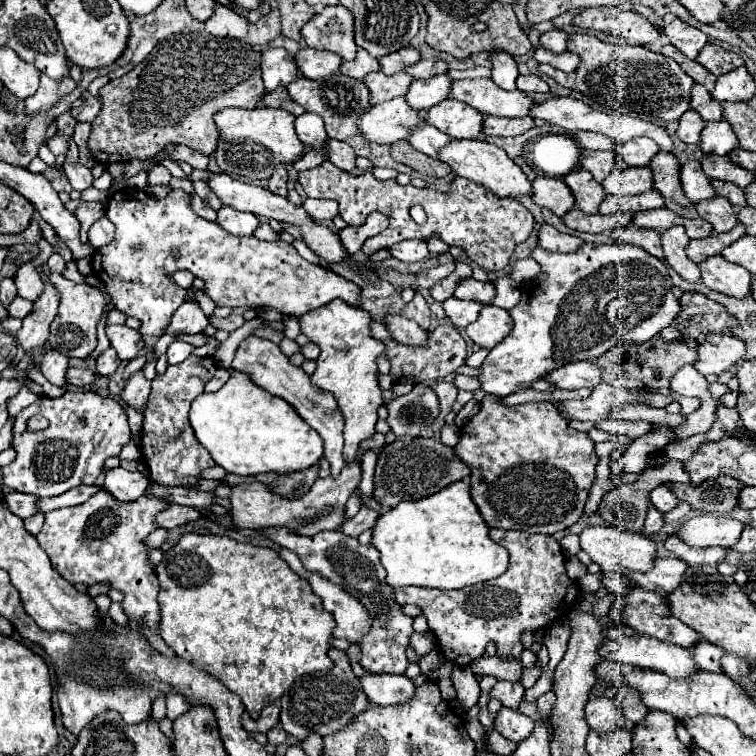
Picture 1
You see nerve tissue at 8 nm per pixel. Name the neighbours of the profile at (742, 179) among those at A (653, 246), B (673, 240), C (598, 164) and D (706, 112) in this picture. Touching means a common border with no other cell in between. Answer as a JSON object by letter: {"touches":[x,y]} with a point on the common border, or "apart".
{"A":"apart","B":"apart","C":"apart","D":"apart"}

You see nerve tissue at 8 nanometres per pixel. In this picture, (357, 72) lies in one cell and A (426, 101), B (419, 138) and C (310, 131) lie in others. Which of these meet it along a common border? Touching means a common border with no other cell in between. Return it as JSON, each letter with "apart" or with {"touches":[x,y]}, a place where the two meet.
{"A":"apart","B":"apart","C":"apart"}

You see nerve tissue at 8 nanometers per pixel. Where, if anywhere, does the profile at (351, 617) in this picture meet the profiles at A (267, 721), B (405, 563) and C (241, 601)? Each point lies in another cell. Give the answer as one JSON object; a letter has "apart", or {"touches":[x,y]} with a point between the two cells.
{"A":"apart","B":"apart","C":{"touches":[321,604]}}

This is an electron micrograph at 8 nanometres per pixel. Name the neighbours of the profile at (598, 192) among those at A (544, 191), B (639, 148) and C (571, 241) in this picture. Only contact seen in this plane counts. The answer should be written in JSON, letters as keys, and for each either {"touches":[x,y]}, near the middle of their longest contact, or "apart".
{"A":{"touches":[571,191]},"B":"apart","C":"apart"}

